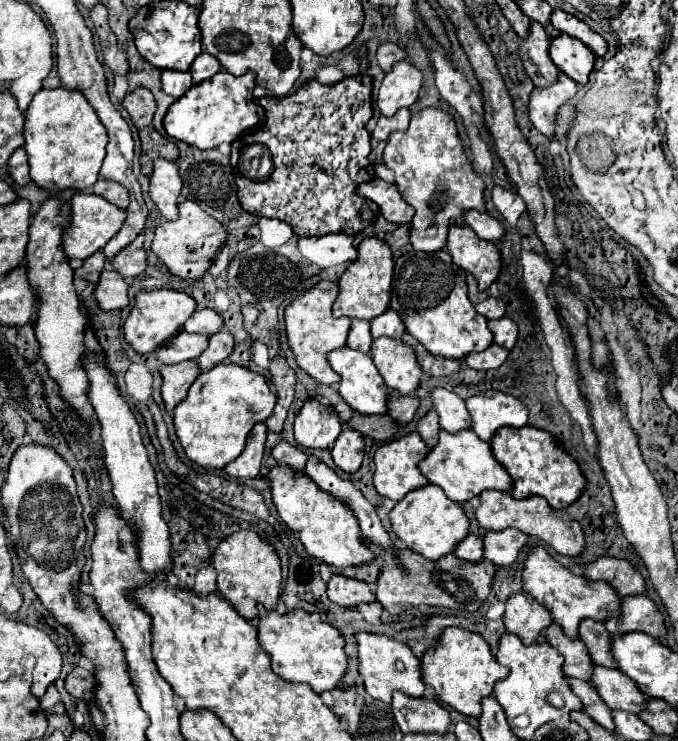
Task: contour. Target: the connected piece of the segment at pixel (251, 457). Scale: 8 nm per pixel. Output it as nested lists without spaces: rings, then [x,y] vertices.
[[[260,422],[250,430],[244,452],[236,460],[226,464],[224,472],[232,478],[256,478],[260,472],[264,442],[266,442],[266,424]]]

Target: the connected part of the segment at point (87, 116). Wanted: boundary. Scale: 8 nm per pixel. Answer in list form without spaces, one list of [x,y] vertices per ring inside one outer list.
[[[56,88],[34,94],[24,122],[24,148],[18,148],[8,160],[8,172],[16,184],[26,186],[32,180],[46,192],[76,190],[82,192],[98,180],[102,160],[106,158],[108,132],[88,100],[74,90]]]

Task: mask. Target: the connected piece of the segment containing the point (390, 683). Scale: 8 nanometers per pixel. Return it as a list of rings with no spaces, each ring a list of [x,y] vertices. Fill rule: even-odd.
[[[356,632],[354,638],[356,638],[358,650],[360,650],[358,672],[364,680],[366,692],[372,698],[390,704],[394,690],[400,690],[400,692],[404,692],[408,696],[416,696],[416,698],[424,696],[426,686],[422,684],[422,678],[420,678],[420,660],[414,656],[414,652],[410,650],[408,644],[394,640],[390,636],[384,636],[384,634],[372,634],[372,632]]]

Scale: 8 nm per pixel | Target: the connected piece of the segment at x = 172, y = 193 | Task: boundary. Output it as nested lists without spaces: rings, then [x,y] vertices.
[[[154,160],[154,172],[150,176],[150,198],[158,206],[160,214],[166,220],[178,218],[178,194],[182,190],[182,178],[178,174],[178,166],[168,160]]]

